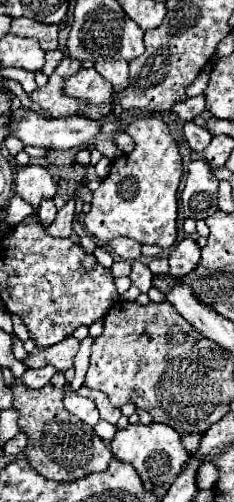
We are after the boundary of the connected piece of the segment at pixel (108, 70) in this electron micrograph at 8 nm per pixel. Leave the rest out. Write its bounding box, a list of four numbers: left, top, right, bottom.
[93,59,129,89]

